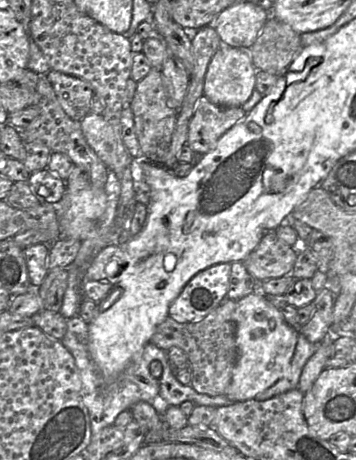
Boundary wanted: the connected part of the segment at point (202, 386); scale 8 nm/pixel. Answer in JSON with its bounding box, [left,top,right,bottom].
[149,298,239,396]

